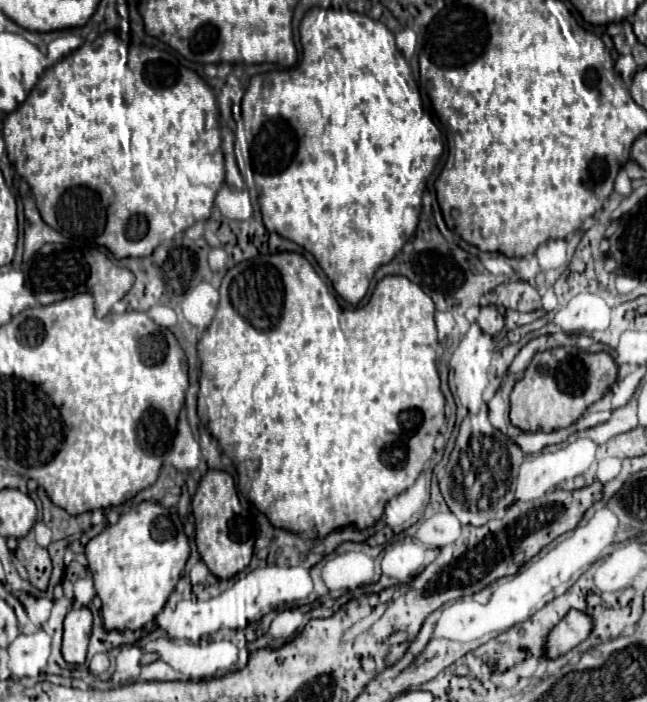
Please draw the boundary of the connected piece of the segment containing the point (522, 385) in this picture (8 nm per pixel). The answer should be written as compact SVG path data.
M568 346L538 352L524 378L514 386L510 396L510 420L516 428L524 432L552 432L574 424L590 404L598 402L608 388L614 384L618 366L608 352L584 352Z

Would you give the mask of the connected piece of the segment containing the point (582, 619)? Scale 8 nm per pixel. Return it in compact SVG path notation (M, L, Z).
M570 610L546 636L544 640L544 656L546 658L558 658L566 652L570 652L574 646L582 644L594 628L594 622L590 614L580 610Z

